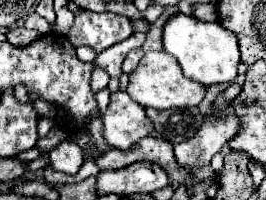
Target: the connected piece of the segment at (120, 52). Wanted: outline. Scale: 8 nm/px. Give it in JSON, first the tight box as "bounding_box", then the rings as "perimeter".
{"bounding_box":[96,32,146,78],"perimeter":[[[136,32],[136,34],[132,34],[128,40],[118,42],[118,44],[114,44],[114,46],[102,50],[102,52],[98,54],[98,58],[96,58],[96,64],[98,64],[102,70],[106,70],[110,76],[120,78],[120,74],[122,74],[122,62],[124,62],[124,58],[126,58],[126,54],[128,54],[130,50],[142,46],[144,38],[146,38],[146,36],[144,36],[142,32]]]}

